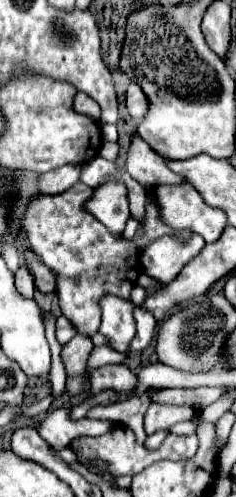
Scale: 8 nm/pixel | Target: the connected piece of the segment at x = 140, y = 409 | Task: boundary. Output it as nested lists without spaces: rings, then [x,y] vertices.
[[[145,393],[141,397],[131,397],[123,403],[115,403],[115,405],[107,405],[107,407],[91,407],[85,417],[87,419],[111,419],[115,423],[127,423],[127,427],[131,427],[141,441],[145,441],[145,429],[143,429],[143,415],[147,411],[151,403],[151,395]]]

